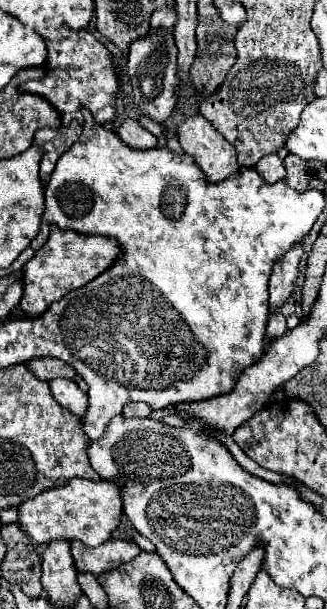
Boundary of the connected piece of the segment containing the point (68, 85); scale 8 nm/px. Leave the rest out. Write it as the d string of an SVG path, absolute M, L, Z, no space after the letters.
M70 31L70 35L62 41L46 41L48 59L46 59L46 73L36 81L22 83L20 91L36 93L44 97L60 115L62 119L72 121L72 111L76 103L86 107L96 123L106 123L116 119L116 93L118 93L118 77L112 67L112 59L108 49L88 31Z

